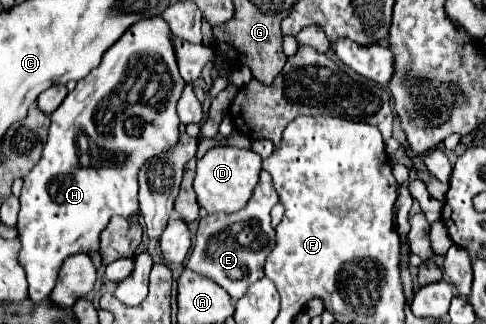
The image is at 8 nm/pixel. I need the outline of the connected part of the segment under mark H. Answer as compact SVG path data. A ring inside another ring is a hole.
M153 16L151 20L139 20L139 24L133 24L131 28L127 28L127 32L105 52L99 68L95 68L95 72L91 72L85 80L81 80L77 84L77 88L73 92L67 94L67 98L63 100L63 104L51 114L51 126L49 126L49 138L47 144L43 148L43 156L39 160L39 164L23 178L23 190L21 190L21 210L19 210L19 222L17 222L17 230L19 230L19 240L21 240L21 252L19 252L19 264L23 266L25 274L27 274L27 282L29 282L29 298L33 302L41 302L43 298L47 298L55 286L57 280L57 272L63 264L63 260L71 254L77 252L91 252L91 250L99 250L99 234L101 230L107 226L107 222L113 216L131 216L137 208L137 174L139 168L143 168L145 162L149 162L151 158L159 158L163 152L167 152L167 148L175 148L175 140L177 140L177 128L179 128L179 120L177 120L177 96L181 96L185 88L185 80L179 76L179 68L177 68L177 60L175 60L175 46L173 46L173 34L167 28L167 22L161 16ZM131 72L135 74L137 80L137 98L125 98L125 102L121 102L119 106L109 106L109 98L113 94L119 94L119 90L127 84L127 80L131 78Z

